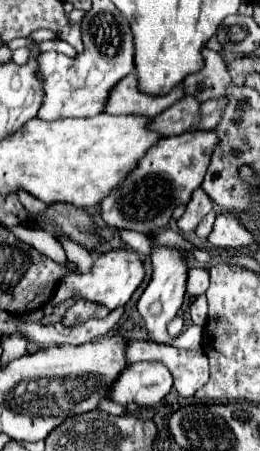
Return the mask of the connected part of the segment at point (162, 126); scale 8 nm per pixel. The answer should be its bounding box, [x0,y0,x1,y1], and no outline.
[152,95,200,137]

